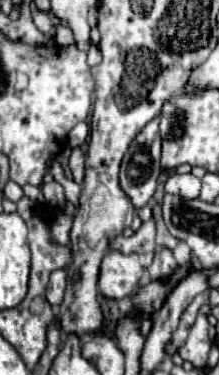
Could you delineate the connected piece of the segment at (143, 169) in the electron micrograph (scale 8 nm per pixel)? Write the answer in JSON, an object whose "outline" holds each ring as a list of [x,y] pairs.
{"outline":[[[153,118],[131,142],[123,158],[121,190],[129,196],[135,210],[145,206],[155,194],[157,178],[161,174],[159,156],[161,156],[159,118]]]}

